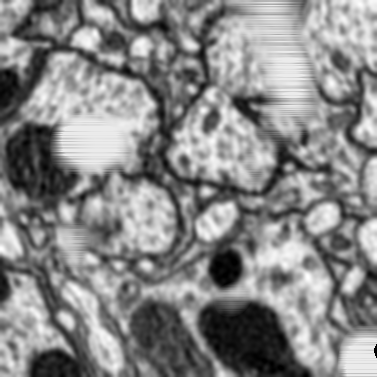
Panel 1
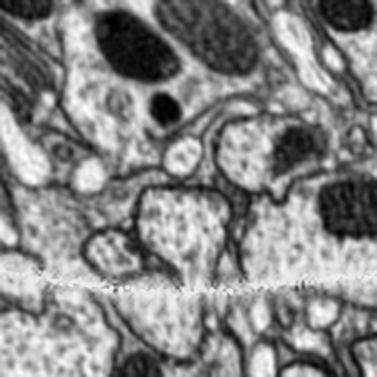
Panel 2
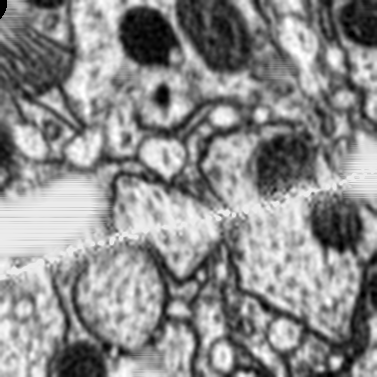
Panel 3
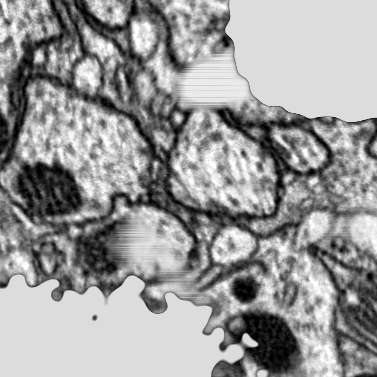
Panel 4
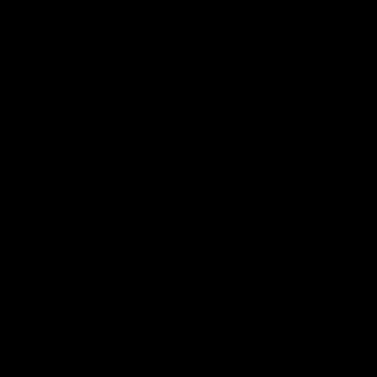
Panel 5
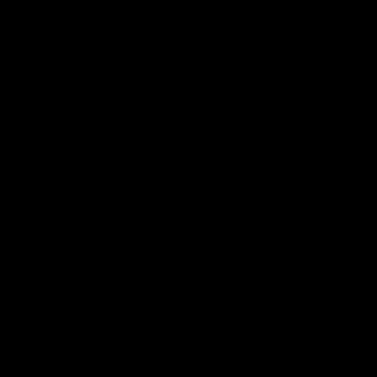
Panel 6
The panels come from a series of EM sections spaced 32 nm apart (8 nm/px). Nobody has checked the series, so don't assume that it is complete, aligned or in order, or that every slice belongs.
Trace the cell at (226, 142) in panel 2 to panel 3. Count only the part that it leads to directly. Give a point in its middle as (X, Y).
(247, 171)

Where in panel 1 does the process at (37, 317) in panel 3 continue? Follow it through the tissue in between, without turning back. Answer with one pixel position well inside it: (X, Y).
(358, 15)

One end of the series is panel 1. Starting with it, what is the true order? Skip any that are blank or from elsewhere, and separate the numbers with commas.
1, 2, 4, 3

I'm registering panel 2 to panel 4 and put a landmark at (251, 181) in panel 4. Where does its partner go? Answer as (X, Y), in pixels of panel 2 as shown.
(160, 217)

